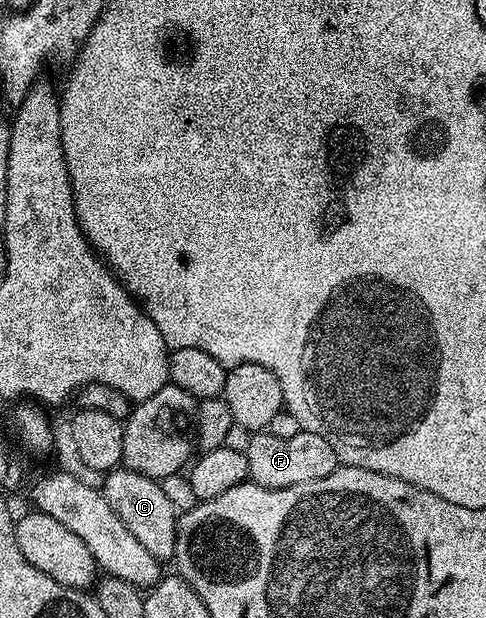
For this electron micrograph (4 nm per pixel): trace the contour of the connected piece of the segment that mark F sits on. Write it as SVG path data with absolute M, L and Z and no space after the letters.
M267 431L251 434L248 446L243 446L243 453L248 460L248 477L257 485L268 489L294 487L314 479L322 479L338 468L334 447L322 435L300 432L294 439L278 439L278 435Z

